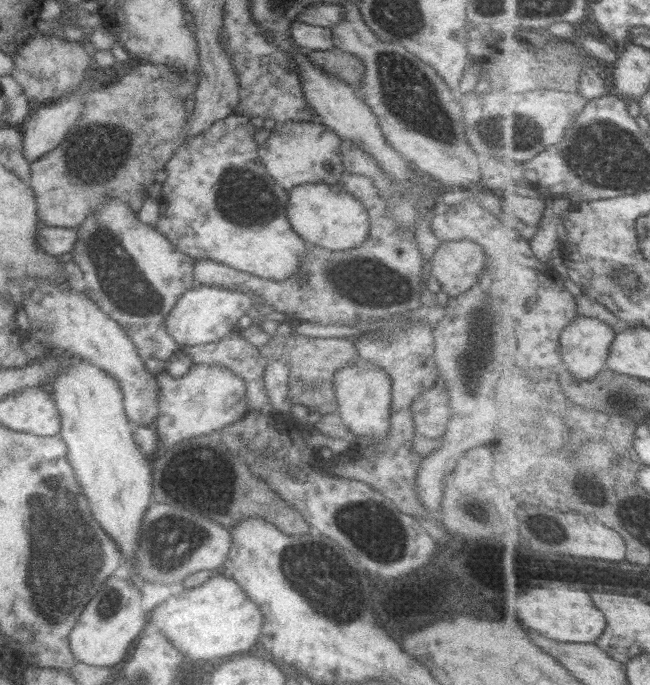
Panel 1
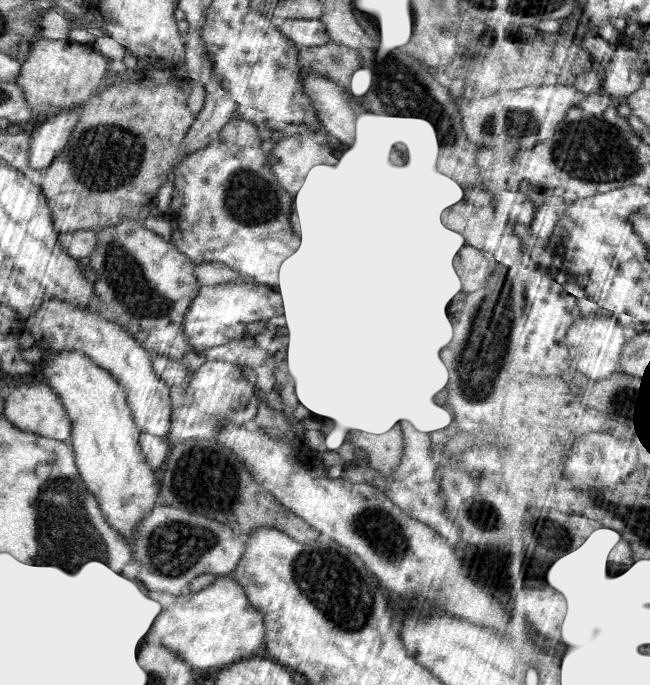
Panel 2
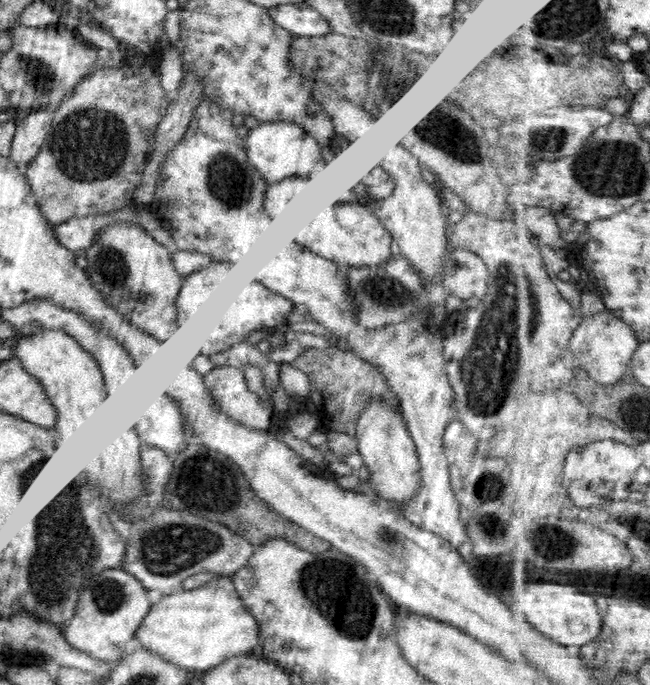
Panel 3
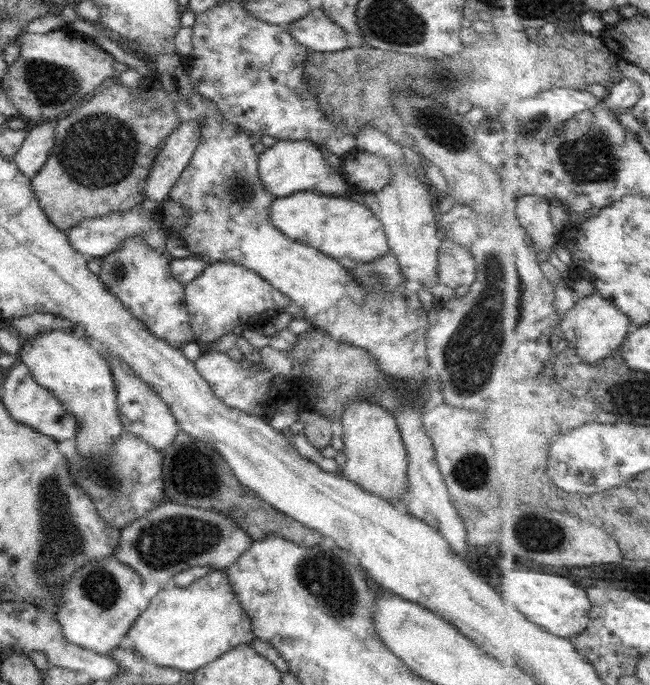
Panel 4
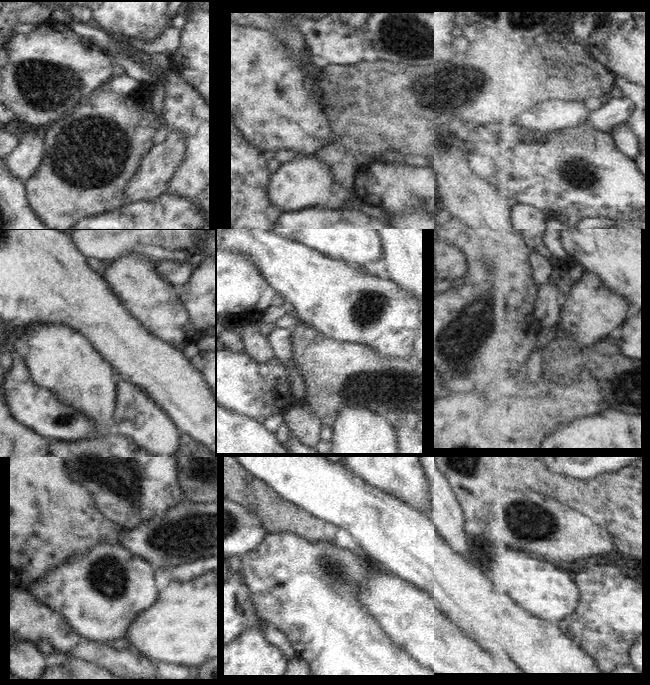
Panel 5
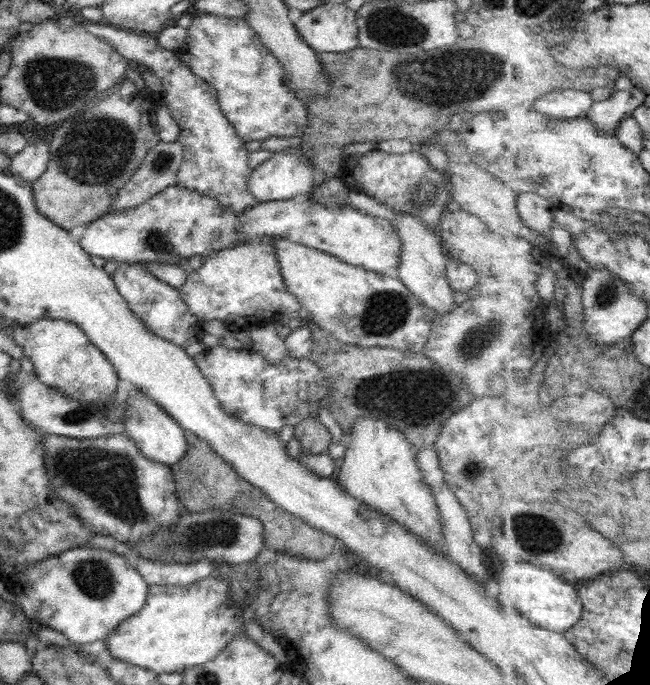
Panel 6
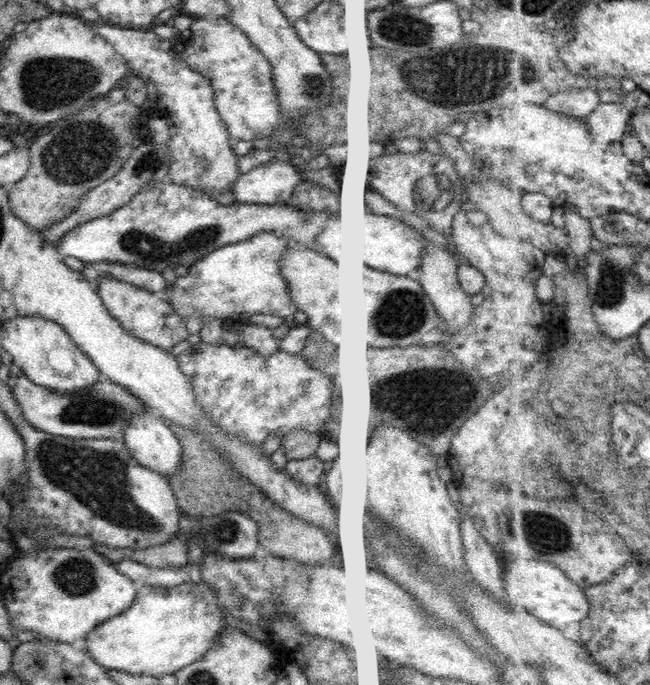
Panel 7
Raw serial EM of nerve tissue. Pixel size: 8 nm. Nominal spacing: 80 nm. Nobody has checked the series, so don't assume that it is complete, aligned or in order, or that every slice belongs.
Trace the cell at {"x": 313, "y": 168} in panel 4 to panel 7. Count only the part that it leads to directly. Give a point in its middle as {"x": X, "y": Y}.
{"x": 271, "y": 184}

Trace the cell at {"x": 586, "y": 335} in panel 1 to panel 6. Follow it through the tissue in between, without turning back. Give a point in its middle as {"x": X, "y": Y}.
{"x": 613, "y": 311}

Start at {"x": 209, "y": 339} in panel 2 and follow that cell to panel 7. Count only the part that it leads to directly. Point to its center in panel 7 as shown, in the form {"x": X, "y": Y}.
{"x": 242, "y": 278}

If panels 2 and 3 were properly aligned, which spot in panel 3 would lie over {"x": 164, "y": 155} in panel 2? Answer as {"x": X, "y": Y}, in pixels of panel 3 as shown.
{"x": 145, "y": 141}

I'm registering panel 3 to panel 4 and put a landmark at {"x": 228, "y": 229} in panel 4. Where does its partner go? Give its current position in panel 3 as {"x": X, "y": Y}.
{"x": 220, "y": 221}

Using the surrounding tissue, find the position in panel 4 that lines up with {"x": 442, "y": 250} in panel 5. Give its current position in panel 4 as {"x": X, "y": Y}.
{"x": 452, "y": 259}

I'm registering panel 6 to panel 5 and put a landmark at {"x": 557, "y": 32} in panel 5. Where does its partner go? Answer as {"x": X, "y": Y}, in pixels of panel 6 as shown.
{"x": 563, "y": 21}

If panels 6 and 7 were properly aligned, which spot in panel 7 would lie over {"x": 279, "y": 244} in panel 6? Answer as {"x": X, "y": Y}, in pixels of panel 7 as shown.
{"x": 271, "y": 245}

